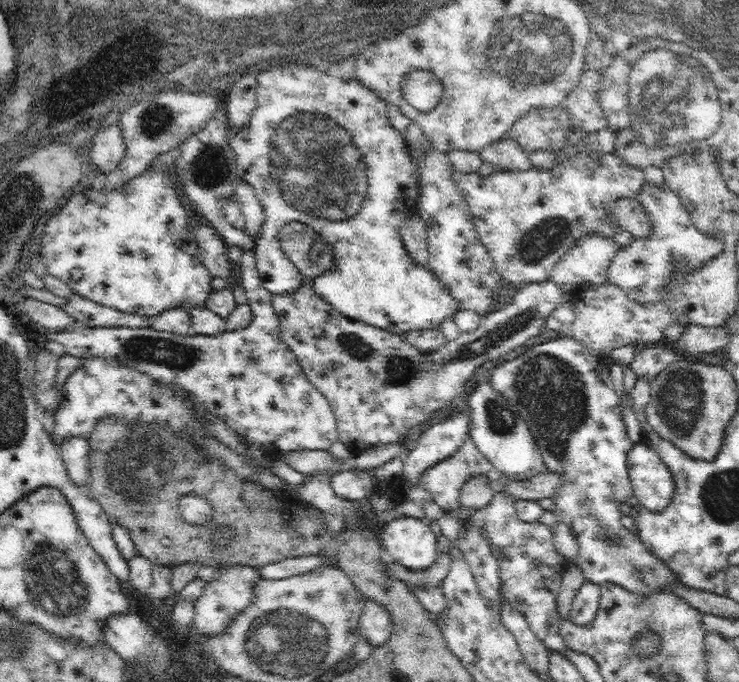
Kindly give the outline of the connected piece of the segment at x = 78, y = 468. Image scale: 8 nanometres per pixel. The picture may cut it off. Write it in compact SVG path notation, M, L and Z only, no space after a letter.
M72 436L59 445L59 450L70 480L87 491L90 482L89 440L84 436Z

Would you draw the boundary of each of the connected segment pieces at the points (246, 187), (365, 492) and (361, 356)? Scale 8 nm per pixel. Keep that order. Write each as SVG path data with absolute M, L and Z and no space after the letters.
M241 179L235 191L235 197L238 199L238 206L245 220L246 233L256 238L264 222L264 213L254 188Z
M340 470L331 476L329 483L339 497L354 501L366 500L376 481L373 470Z
M550 278L539 283L524 283L522 288L513 289L508 293L508 296L504 299L504 306L502 306L502 308L483 315L478 328L469 332L461 331L458 338L450 342L445 341L445 343L435 351L420 350L418 347L412 346L409 342L406 342L402 335L391 333L390 331L366 324L362 321L350 320L345 314L336 310L328 301L320 297L318 293L315 293L310 281L304 281L298 290L290 294L273 295L273 307L279 318L280 338L282 338L282 341L286 342L288 348L295 354L299 364L302 364L304 372L308 374L310 382L320 390L320 393L324 395L324 398L326 398L331 406L337 422L338 438L342 443L346 443L346 446L348 446L350 450L356 450L356 448L358 448L358 450L365 451L366 449L388 445L389 443L398 443L399 440L406 439L408 430L410 430L412 426L416 426L416 424L428 420L428 418L432 416L432 412L436 412L436 410L440 410L440 408L444 408L444 406L448 406L450 402L455 401L463 392L466 382L472 378L472 374L474 374L474 370L476 370L478 364L482 364L484 360L490 360L490 358L496 360L500 358L500 356L504 356L504 354L508 354L508 352L514 350L516 346L524 344L529 338L538 336L540 332L544 330L545 322L549 316L552 316L553 310L566 302L573 301L574 297L574 294L568 294L560 290L560 288L556 286L556 283Z

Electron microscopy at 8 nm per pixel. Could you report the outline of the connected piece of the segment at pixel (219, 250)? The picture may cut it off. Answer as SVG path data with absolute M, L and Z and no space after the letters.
M195 224L194 234L199 254L205 268L210 271L211 276L220 276L227 280L231 264L227 255L227 245L221 234L212 227Z

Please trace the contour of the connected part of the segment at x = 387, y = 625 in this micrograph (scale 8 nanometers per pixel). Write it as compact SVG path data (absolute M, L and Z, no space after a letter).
M365 598L363 616L360 618L362 638L376 648L390 638L392 626L393 622L388 610Z

